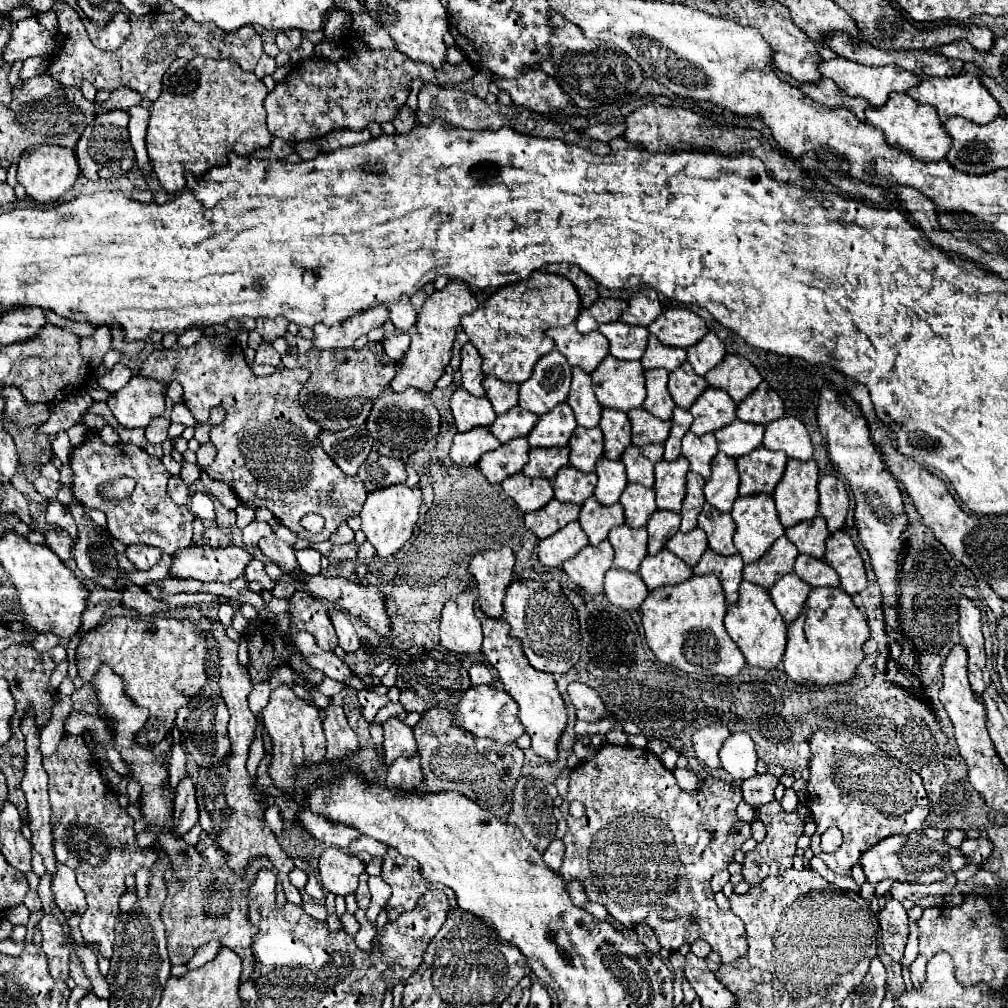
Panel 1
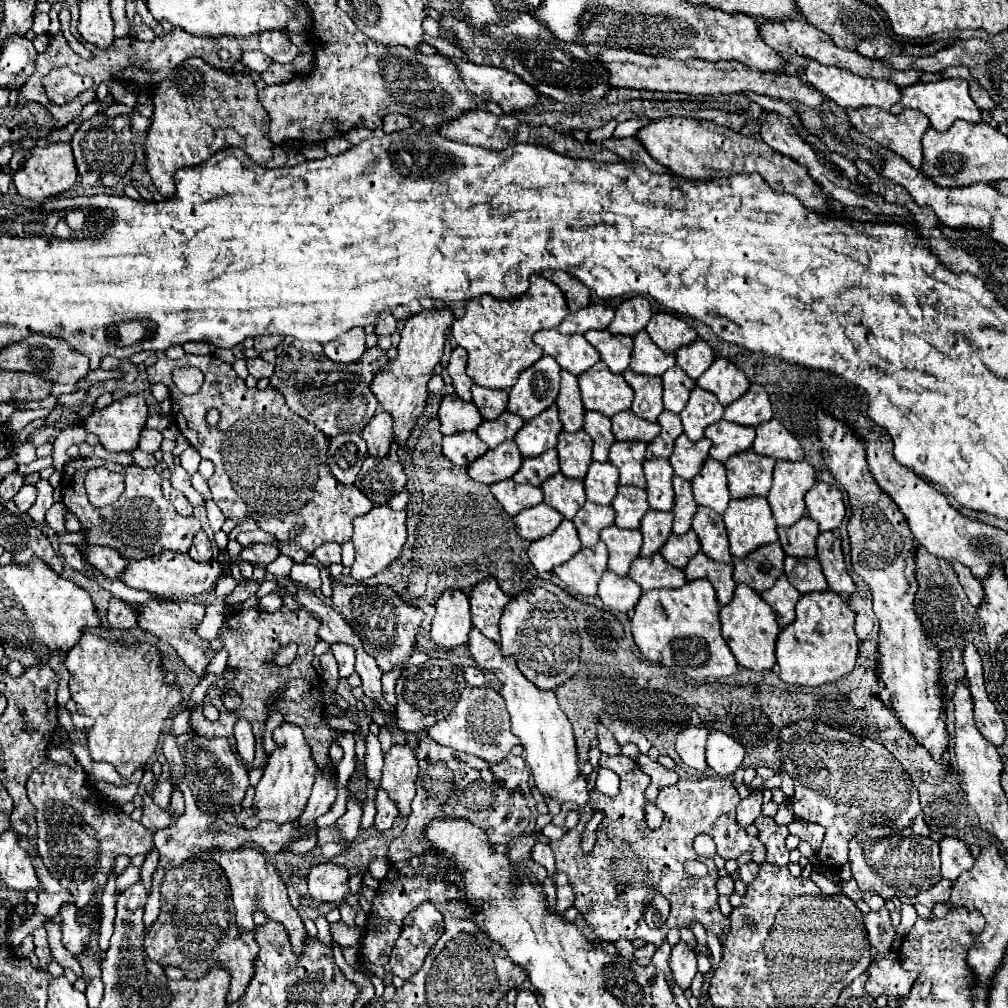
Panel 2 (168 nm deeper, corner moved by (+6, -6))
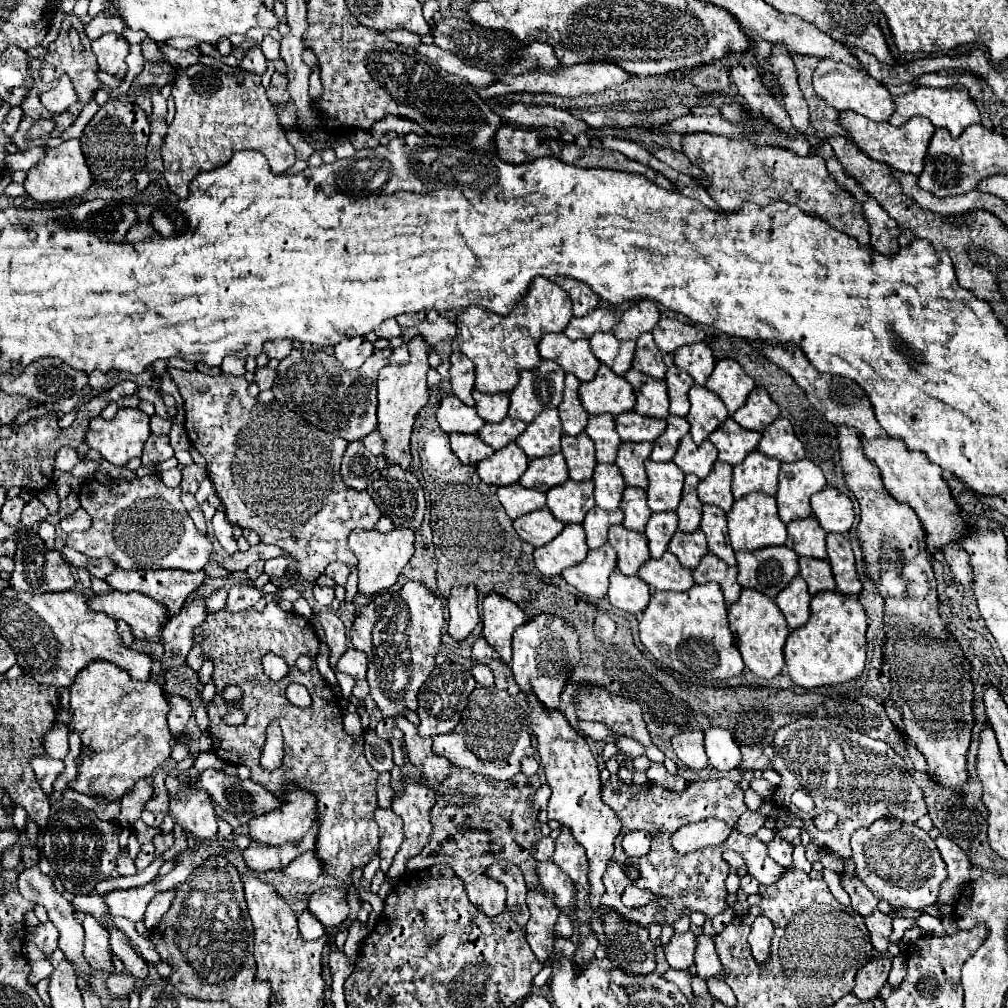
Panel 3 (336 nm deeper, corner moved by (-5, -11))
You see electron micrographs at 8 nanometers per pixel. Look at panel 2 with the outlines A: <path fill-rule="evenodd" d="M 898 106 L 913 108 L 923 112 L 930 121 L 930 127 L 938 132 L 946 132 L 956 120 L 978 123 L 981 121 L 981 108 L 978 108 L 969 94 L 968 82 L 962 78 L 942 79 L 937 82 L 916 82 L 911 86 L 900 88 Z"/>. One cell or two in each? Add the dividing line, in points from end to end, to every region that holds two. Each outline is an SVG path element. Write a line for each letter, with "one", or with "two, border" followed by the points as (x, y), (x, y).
A: one

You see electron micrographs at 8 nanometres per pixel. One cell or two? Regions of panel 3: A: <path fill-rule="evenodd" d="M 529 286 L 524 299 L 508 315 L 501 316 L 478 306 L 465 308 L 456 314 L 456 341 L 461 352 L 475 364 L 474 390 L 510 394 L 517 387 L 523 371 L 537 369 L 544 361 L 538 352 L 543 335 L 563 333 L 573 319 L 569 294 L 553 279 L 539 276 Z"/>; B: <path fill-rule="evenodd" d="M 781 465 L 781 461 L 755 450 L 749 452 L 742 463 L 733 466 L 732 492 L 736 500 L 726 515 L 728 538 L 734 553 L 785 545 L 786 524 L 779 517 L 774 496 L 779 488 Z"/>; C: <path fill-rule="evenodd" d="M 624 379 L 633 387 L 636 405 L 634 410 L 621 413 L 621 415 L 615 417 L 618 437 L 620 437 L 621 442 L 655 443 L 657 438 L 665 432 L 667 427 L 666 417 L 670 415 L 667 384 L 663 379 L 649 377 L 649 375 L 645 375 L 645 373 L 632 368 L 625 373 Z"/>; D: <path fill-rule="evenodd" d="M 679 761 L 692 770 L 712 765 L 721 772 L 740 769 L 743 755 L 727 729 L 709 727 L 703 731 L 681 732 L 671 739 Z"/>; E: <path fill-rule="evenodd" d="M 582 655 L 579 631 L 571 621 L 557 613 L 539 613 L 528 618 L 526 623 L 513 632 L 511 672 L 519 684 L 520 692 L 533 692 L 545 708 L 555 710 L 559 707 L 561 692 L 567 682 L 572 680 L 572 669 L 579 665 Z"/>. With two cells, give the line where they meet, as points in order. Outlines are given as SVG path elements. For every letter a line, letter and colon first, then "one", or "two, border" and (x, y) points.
A: one
B: two, border (773, 496), (764, 492), (754, 491), (736, 500)
C: two, border (633, 410), (645, 416), (665, 419)
D: two, border (703, 731), (705, 756), (710, 764)
E: one

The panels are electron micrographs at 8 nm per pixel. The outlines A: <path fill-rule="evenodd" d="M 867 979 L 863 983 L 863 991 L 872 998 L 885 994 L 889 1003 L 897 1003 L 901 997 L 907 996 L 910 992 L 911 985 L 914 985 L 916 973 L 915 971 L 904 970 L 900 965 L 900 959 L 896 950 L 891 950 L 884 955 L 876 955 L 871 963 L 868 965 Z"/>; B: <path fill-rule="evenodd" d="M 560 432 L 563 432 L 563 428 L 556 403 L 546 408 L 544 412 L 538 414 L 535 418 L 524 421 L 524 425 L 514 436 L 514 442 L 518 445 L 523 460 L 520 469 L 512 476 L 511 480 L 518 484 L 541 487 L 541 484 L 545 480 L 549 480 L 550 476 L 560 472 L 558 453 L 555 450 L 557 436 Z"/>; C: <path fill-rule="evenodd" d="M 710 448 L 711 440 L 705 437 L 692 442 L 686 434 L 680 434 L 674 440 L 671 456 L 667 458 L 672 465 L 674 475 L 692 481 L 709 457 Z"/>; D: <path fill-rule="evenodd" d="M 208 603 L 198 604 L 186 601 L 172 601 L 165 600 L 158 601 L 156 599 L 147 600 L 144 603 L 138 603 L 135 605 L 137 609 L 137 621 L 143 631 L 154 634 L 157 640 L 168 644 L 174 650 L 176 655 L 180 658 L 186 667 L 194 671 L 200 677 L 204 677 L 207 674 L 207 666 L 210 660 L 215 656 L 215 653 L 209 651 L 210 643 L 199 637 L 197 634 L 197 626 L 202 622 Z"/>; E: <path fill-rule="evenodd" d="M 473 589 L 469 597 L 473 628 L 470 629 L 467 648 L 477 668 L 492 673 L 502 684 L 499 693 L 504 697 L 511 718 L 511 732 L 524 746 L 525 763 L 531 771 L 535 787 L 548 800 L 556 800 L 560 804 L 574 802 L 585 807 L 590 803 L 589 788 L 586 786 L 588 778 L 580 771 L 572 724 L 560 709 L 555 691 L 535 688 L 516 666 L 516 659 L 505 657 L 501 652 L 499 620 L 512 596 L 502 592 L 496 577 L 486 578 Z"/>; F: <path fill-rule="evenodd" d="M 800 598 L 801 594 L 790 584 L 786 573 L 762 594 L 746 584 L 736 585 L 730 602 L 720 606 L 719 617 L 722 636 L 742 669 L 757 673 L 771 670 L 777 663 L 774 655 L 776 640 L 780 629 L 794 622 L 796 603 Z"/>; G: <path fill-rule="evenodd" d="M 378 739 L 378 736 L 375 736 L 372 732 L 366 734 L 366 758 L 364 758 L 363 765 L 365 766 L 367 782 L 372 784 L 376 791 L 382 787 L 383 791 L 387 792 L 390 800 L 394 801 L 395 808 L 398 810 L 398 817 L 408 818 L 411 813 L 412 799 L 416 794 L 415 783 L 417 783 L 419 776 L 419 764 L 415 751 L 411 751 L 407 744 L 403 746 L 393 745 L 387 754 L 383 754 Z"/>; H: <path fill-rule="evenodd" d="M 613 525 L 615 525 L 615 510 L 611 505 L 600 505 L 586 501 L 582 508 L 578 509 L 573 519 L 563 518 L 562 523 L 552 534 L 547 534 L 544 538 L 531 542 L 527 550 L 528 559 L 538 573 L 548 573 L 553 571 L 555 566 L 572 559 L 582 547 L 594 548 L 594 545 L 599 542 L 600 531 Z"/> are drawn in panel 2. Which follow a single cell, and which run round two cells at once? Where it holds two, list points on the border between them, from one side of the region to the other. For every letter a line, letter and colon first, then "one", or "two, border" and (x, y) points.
A: one
B: two, border (554, 448), (549, 447), (538, 455), (523, 457)
C: one
D: one
E: two, border (473, 627), (486, 636), (498, 645)
F: two, border (761, 594), (760, 596), (773, 611), (780, 628)
G: two, border (384, 754), (380, 772), (380, 787)
H: two, border (572, 519), (571, 521), (579, 542), (583, 546)

